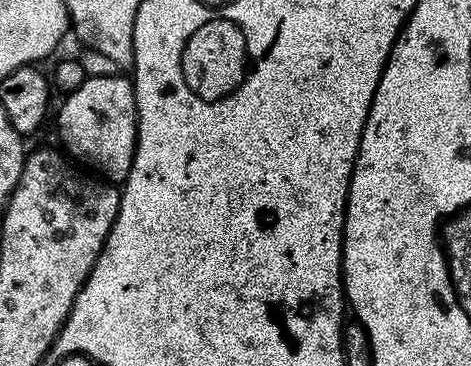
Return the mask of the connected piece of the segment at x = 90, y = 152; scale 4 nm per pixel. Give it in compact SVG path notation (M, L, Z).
M124 75L112 77L90 77L85 76L82 87L67 94L60 105L60 114L56 117L56 125L60 128L60 141L65 145L63 148L69 154L77 153L85 157L96 169L101 169L101 174L106 175L107 180L113 183L122 183L128 178L130 167L134 163L136 154L136 131L138 122L136 120L136 86L131 80L128 81Z

